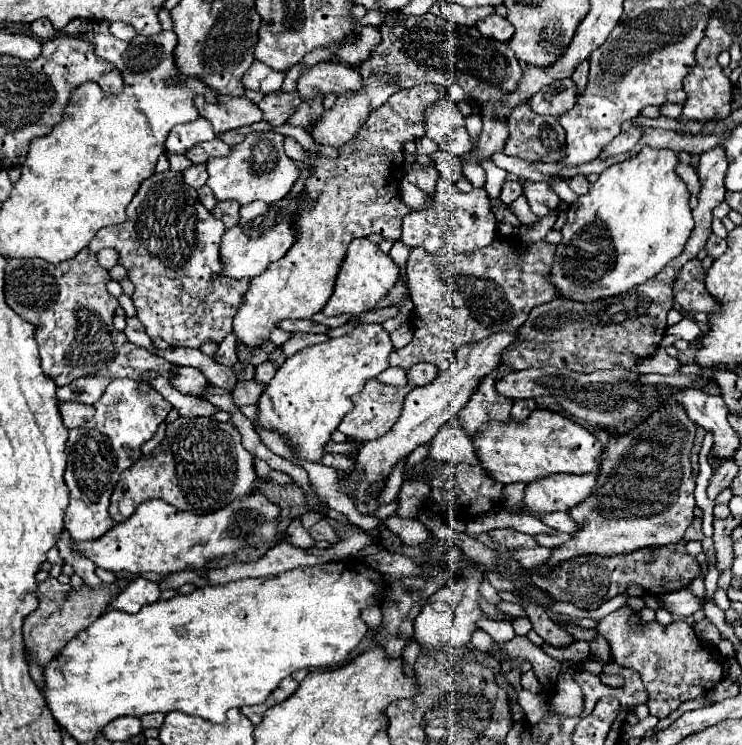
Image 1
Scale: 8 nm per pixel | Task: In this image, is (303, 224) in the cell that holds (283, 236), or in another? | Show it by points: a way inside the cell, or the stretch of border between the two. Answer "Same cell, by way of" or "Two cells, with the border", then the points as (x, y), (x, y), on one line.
Two cells, with the border (264, 271), (271, 264), (282, 260), (282, 257), (286, 256), (286, 253), (289, 252), (292, 245), (297, 241), (293, 222), (297, 217), (303, 196)

